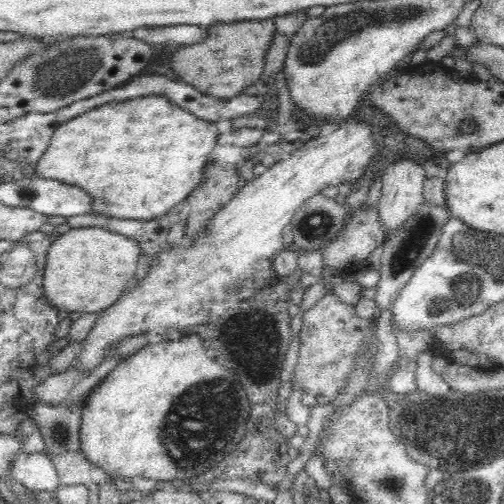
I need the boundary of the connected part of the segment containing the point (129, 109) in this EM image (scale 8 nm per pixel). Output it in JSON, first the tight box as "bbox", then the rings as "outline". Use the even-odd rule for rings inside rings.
{"bbox":[35,94,218,221],"outline":[[[152,94],[136,100],[102,104],[96,110],[78,114],[61,124],[52,135],[48,148],[35,166],[35,176],[52,178],[82,188],[92,196],[93,212],[122,219],[151,221],[156,216],[170,213],[204,175],[208,158],[217,144],[218,129],[215,122],[198,118],[195,114]]]}

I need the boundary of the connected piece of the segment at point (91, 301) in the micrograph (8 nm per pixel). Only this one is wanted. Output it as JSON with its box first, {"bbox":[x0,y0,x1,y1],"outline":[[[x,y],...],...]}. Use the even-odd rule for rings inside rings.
{"bbox":[43,227,141,314],"outline":[[[94,227],[73,228],[56,237],[49,246],[43,289],[59,311],[100,314],[118,302],[134,280],[141,249],[138,239]]]}

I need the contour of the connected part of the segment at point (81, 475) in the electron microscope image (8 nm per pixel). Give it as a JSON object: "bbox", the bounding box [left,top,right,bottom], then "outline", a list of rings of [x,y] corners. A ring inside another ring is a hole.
{"bbox":[49,453,92,486],"outline":[[[84,453],[62,454],[62,456],[49,456],[55,464],[59,484],[64,486],[76,486],[92,484],[90,476],[90,461]]]}

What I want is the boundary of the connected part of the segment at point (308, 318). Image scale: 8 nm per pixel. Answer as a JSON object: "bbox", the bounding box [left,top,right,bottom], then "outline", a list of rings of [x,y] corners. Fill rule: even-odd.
{"bbox":[291,292,371,405],"outline":[[[330,292],[304,314],[299,360],[291,379],[294,388],[313,394],[320,405],[328,404],[338,394],[338,390],[345,386],[353,370],[354,358],[365,346],[365,341],[371,340],[371,322],[358,318],[354,307],[340,302],[335,293]]]}

